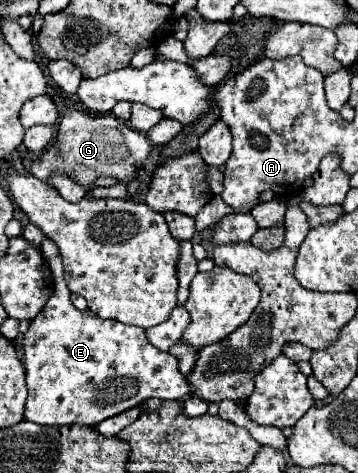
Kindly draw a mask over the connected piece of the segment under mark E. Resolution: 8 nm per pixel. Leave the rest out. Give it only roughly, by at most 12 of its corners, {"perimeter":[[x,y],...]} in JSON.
{"perimeter":[[54,294],[24,334],[24,418],[86,424],[182,400],[178,360],[144,328]]}

